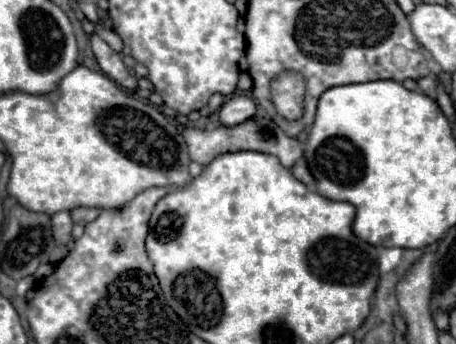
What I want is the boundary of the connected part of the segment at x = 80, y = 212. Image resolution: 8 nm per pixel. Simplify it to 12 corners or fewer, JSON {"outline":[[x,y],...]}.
{"outline":[[73,208],[71,216],[77,224],[93,222],[101,208]]}

